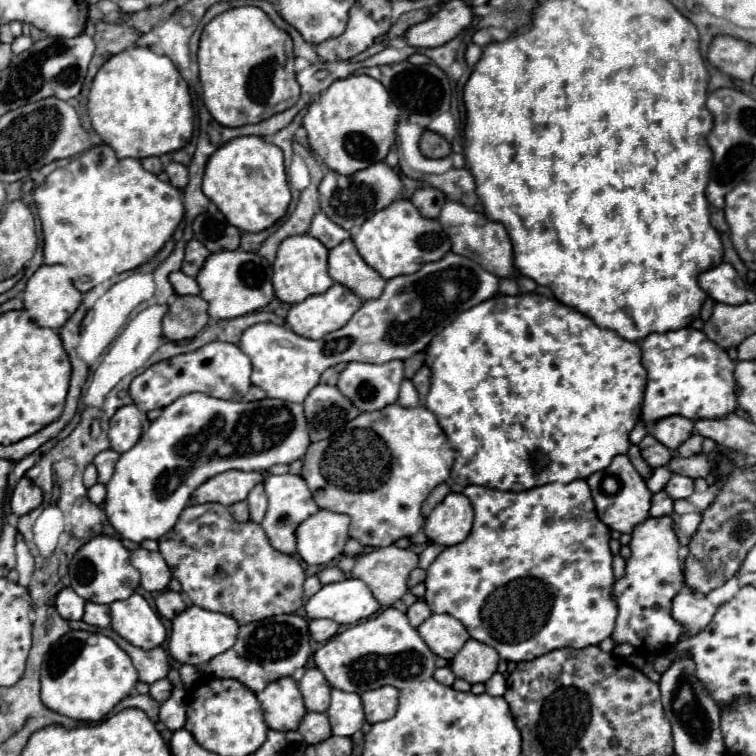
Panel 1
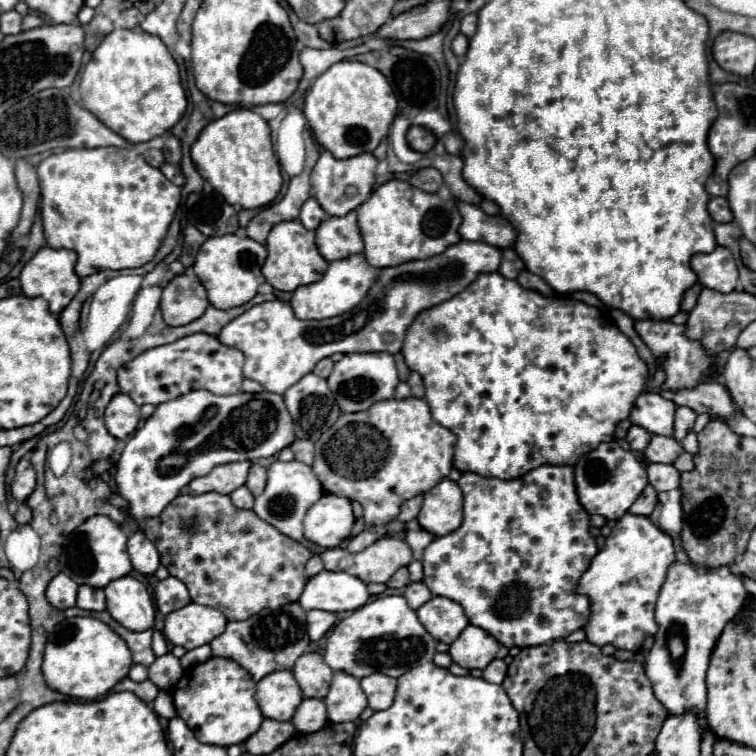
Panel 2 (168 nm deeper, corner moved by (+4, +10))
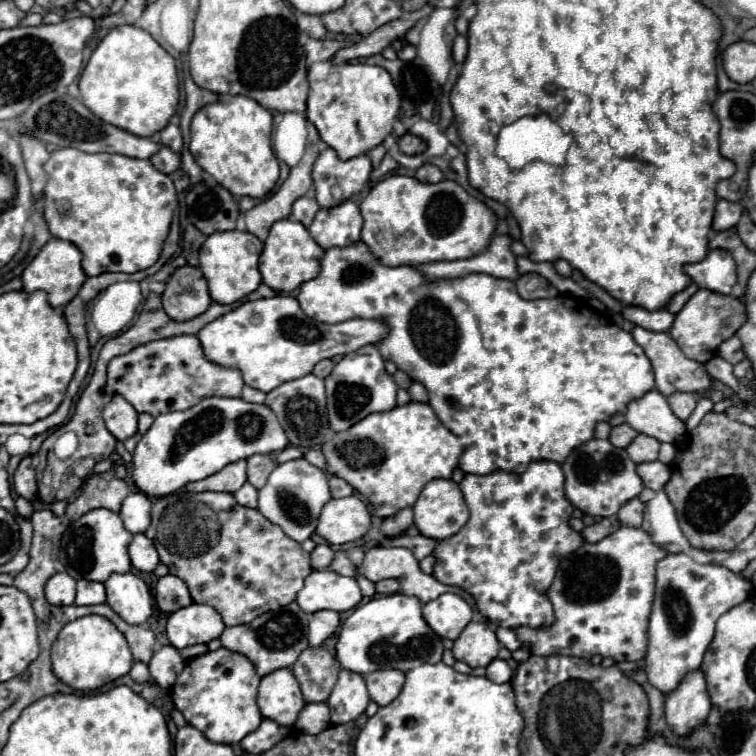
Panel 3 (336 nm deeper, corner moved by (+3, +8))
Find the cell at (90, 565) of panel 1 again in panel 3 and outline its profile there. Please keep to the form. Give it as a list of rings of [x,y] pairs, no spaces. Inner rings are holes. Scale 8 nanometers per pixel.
[[[97,508],[81,516],[77,522],[73,522],[61,540],[61,552],[59,558],[67,570],[69,576],[75,580],[93,580],[93,582],[105,582],[115,572],[131,572],[131,560],[127,554],[127,546],[133,540],[133,534],[129,534],[119,518],[119,514]]]

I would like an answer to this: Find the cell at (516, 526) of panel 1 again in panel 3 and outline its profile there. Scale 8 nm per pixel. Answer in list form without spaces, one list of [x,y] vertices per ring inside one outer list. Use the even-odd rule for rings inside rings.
[[[549,460],[533,462],[523,474],[465,474],[459,486],[469,508],[469,520],[455,536],[437,542],[437,548],[433,552],[433,576],[441,584],[457,586],[469,592],[475,598],[477,612],[491,624],[499,624],[509,630],[517,630],[521,626],[543,628],[553,624],[555,614],[547,592],[557,576],[559,560],[577,552],[583,544],[583,536],[569,528],[569,518],[573,516],[575,508],[565,498],[563,484],[565,476],[561,466]]]

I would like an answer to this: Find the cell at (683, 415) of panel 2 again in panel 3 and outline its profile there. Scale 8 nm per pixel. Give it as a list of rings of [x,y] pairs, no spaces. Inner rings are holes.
[[[677,392],[677,394],[671,394],[667,400],[671,404],[671,410],[673,414],[679,418],[679,420],[687,420],[691,416],[691,412],[695,410],[695,404],[697,404],[697,394],[685,394],[685,392]]]

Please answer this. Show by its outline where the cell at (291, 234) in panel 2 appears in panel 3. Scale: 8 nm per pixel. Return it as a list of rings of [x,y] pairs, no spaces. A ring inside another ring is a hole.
[[[285,218],[271,226],[271,232],[265,240],[263,254],[259,258],[259,272],[263,276],[263,282],[269,288],[273,288],[275,292],[293,292],[303,282],[315,278],[319,274],[323,254],[325,252],[321,250],[321,246],[317,246],[317,242],[313,242],[313,238],[309,236],[309,230],[301,222]]]

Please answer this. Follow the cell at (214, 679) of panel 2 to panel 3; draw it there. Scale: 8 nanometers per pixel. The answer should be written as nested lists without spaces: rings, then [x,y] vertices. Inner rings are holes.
[[[219,648],[187,662],[185,670],[173,684],[171,698],[185,720],[207,740],[217,744],[237,744],[247,734],[257,730],[263,720],[255,702],[259,680],[261,678],[255,674],[253,664],[243,654]]]

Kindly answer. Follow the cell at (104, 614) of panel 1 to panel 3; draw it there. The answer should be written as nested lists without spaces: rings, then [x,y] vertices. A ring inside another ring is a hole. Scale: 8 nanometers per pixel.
[[[89,580],[77,582],[75,606],[95,606],[103,602],[105,602],[105,586],[101,582],[89,582]]]

